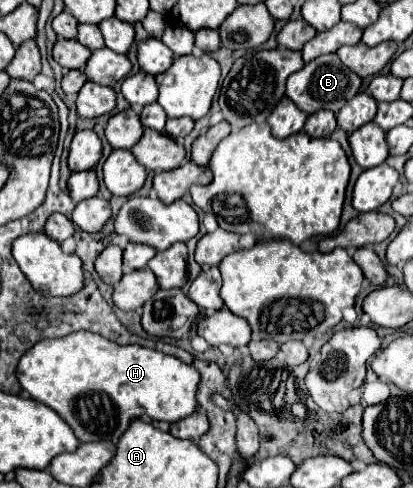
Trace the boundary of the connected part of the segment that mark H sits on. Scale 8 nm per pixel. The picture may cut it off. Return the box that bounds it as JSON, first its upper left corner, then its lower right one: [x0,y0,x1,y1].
[18,331,200,443]

